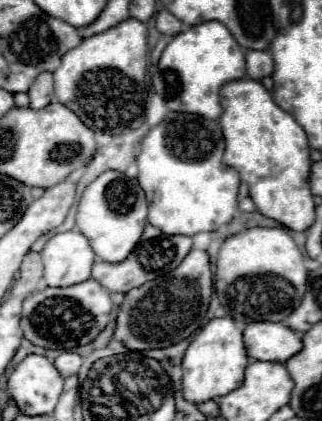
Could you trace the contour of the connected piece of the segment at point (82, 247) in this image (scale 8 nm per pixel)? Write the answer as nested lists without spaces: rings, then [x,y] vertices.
[[[78,230],[54,234],[44,250],[44,280],[48,286],[72,286],[90,278],[94,252]]]

